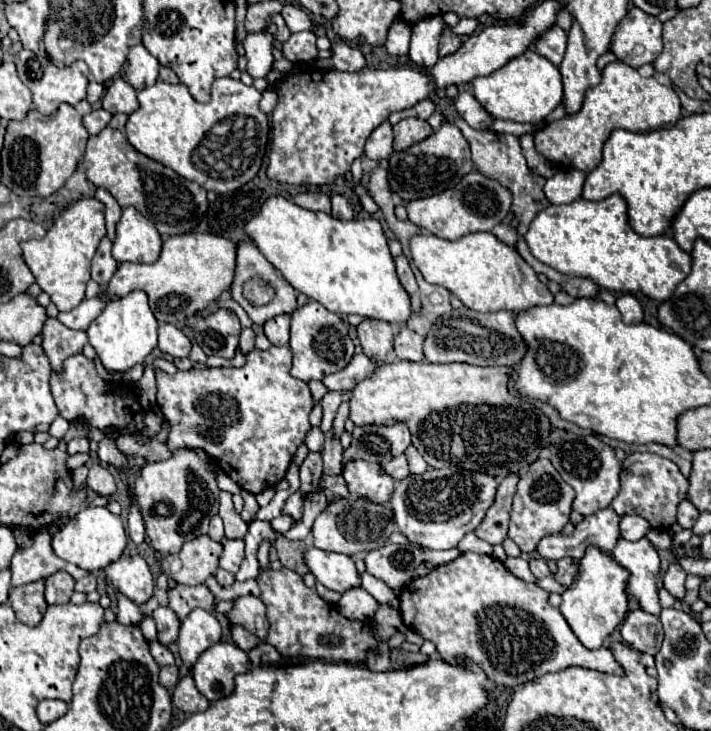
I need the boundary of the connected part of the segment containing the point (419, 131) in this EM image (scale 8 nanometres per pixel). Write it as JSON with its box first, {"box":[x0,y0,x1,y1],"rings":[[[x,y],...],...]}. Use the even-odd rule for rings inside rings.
{"box":[394,118,432,150],"rings":[[[406,118],[394,126],[394,150],[406,150],[432,134],[432,126],[420,118]]]}

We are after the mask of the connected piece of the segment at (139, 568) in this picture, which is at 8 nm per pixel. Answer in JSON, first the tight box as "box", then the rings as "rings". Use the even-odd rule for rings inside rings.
{"box":[106,556,154,604],"rings":[[[122,556],[106,568],[108,582],[126,598],[144,604],[154,596],[154,578],[142,556]]]}

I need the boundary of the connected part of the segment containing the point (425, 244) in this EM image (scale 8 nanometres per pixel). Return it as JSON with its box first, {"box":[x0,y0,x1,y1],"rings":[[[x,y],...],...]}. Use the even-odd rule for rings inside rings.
{"box":[410,232,552,312],"rings":[[[472,232],[450,242],[438,236],[418,234],[410,240],[414,264],[430,284],[440,284],[458,296],[466,308],[476,312],[522,312],[534,306],[550,306],[552,292],[542,284],[530,264],[516,252],[516,248],[498,240],[492,232]]]}

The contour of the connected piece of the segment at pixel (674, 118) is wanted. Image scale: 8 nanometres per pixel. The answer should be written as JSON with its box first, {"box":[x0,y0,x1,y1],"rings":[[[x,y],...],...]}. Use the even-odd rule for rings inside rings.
{"box":[534,62,682,172],"rings":[[[614,62],[602,70],[600,84],[592,86],[586,92],[582,110],[574,116],[564,116],[556,122],[550,122],[544,130],[540,130],[534,136],[534,142],[538,152],[548,160],[564,166],[576,166],[584,172],[592,172],[602,162],[602,148],[608,142],[612,130],[656,130],[662,126],[676,124],[680,116],[682,104],[672,86],[664,86],[652,76],[640,76],[638,70],[628,64]]]}

